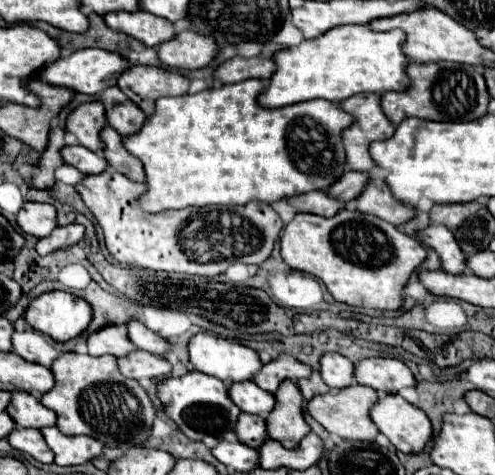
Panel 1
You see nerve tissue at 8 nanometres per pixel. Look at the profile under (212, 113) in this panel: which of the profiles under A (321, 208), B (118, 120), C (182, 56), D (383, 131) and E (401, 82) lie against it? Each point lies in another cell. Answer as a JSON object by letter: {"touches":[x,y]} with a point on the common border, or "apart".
{"A":{"touches":[302,192]},"B":{"touches":[136,130]},"C":"apart","D":{"touches":[341,132]},"E":{"touches":[289,104]}}

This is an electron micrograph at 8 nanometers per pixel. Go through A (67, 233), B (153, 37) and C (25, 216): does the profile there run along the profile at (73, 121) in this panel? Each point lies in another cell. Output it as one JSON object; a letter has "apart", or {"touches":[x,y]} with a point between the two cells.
{"A":"apart","B":"apart","C":"apart"}

